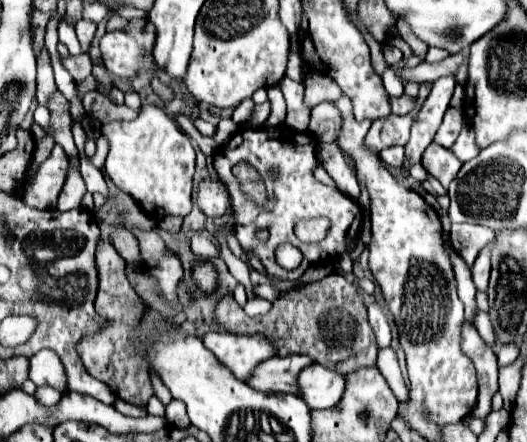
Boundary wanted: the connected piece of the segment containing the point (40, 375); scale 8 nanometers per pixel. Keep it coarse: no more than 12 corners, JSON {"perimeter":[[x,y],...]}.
{"perimeter":[[52,350],[30,358],[30,380],[68,392],[64,366]]}

